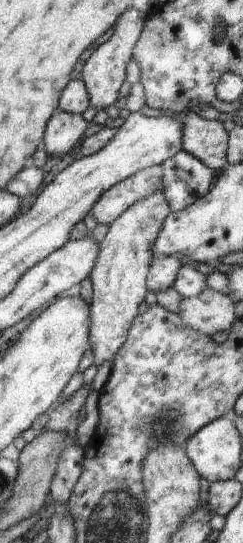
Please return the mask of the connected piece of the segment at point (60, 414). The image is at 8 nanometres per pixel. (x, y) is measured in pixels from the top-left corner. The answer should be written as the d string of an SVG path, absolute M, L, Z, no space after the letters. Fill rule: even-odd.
M91 384L81 389L64 404L55 405L48 411L48 422L43 430L60 431L67 434L74 434L77 432L79 412L85 407L85 399Z

